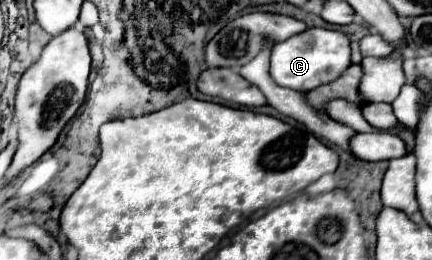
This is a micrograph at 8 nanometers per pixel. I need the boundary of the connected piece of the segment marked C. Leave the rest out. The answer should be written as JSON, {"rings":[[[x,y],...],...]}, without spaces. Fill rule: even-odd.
{"rings":[[[308,28],[284,42],[274,44],[270,56],[270,76],[278,86],[308,92],[340,78],[342,72],[352,66],[350,52],[350,38],[344,32],[328,28]]]}

